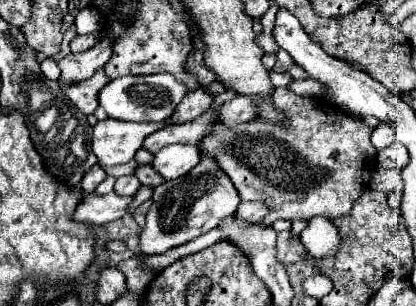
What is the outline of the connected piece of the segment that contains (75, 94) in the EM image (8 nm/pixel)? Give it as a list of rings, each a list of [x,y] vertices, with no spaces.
[[[99,68],[87,82],[79,82],[75,86],[65,86],[65,82],[59,82],[63,94],[83,112],[83,114],[93,114],[97,108],[97,92],[107,84],[107,76],[103,68]]]

